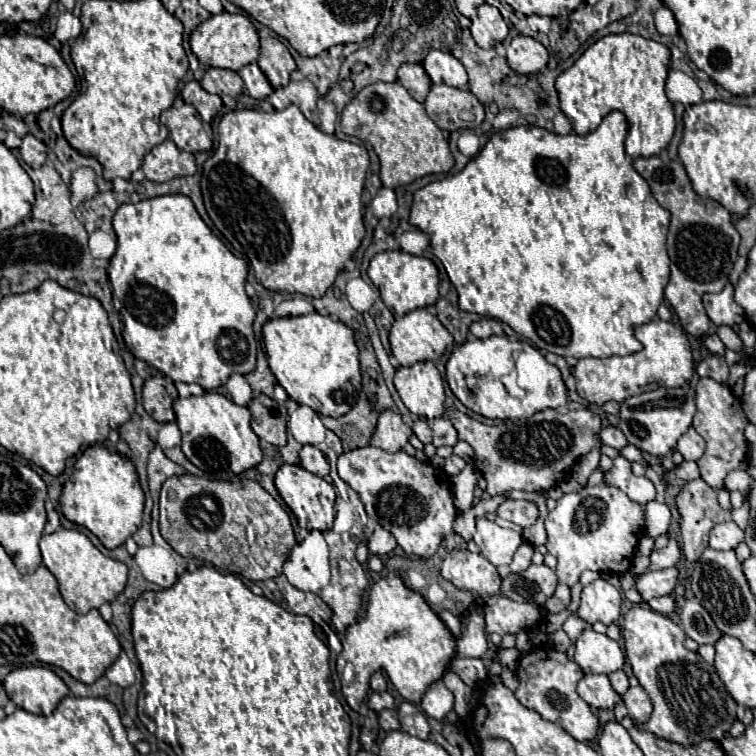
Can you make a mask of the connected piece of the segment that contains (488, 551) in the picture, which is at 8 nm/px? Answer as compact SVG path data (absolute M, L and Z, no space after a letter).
M487 518L476 521L476 532L472 538L480 548L480 554L494 566L510 564L514 552L522 544L522 534L512 528L502 528Z

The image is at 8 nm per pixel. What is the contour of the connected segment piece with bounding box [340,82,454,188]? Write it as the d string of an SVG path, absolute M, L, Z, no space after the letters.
M376 82L360 90L344 108L340 126L344 134L372 144L380 158L380 180L386 188L410 184L426 174L442 174L454 166L454 158L442 130L428 118L424 106L398 82Z

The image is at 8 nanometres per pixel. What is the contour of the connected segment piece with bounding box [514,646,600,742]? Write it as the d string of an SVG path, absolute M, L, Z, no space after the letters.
M552 646L532 648L526 656L522 656L516 676L518 676L518 688L514 694L526 708L536 710L542 718L554 724L560 724L572 738L580 742L590 742L596 738L600 726L598 718L576 692L576 684L584 674L580 666L568 658L566 652L560 652Z

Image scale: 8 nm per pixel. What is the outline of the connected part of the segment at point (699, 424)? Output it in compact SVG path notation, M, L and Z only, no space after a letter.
M702 378L696 386L696 416L694 416L694 430L706 440L706 452L704 456L698 460L698 468L700 468L700 478L712 486L714 490L720 490L724 486L726 476L732 470L746 470L748 468L748 442L744 438L744 426L748 424L748 418L742 412L740 400L734 396L734 392L724 386L718 384L710 378Z

